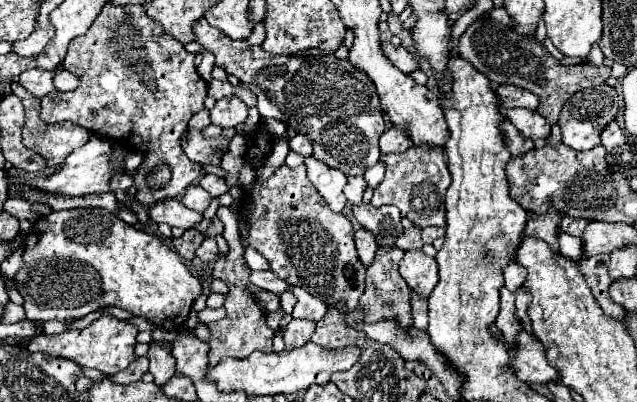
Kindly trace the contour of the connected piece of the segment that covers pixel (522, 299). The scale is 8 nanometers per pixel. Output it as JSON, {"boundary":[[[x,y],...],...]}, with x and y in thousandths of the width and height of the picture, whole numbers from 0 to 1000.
{"boundary":[[[818,711],[810,729],[810,746],[808,746],[810,784],[819,799],[821,816],[830,831],[838,833],[835,818],[835,801],[827,781],[829,759],[834,746],[835,746],[835,736],[832,734],[832,729],[823,724],[823,714]]]}

